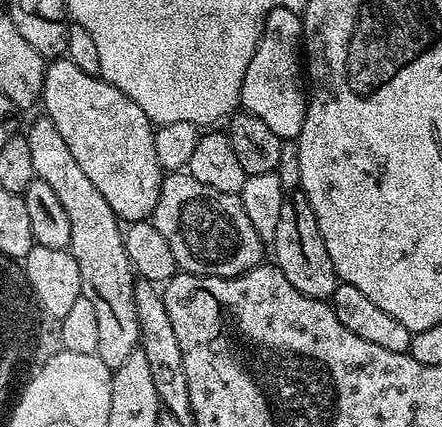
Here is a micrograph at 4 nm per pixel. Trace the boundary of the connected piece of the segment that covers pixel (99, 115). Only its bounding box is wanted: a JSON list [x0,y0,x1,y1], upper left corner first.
[41,58,165,221]

